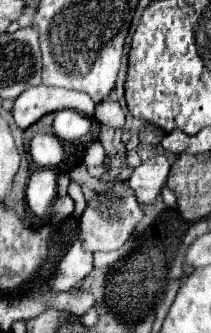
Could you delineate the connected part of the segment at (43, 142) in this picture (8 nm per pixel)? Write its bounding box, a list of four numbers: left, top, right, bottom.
[30,135,62,167]

